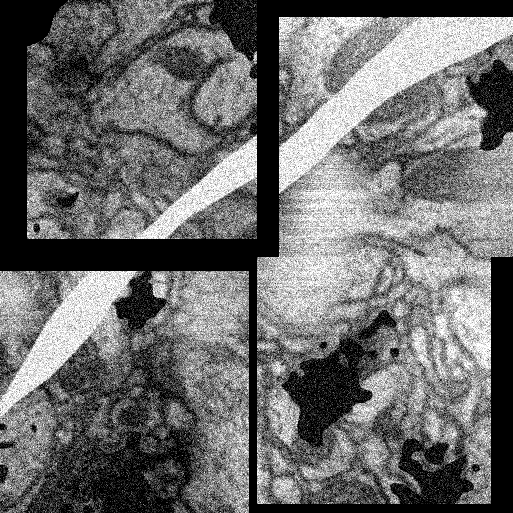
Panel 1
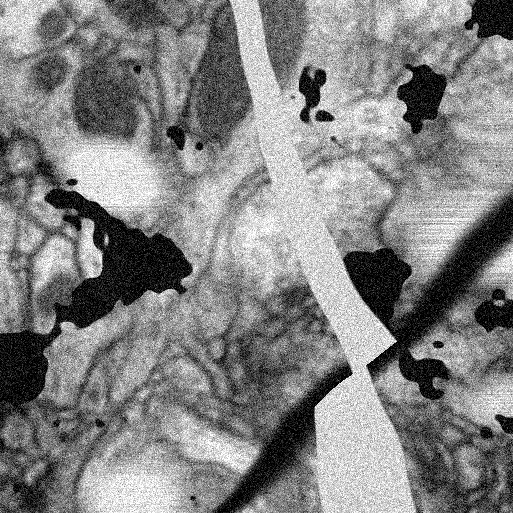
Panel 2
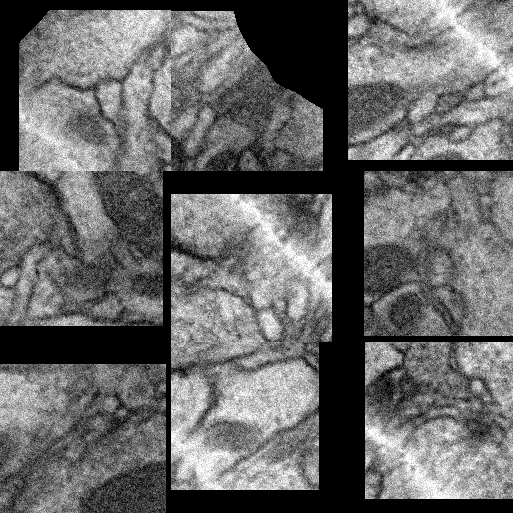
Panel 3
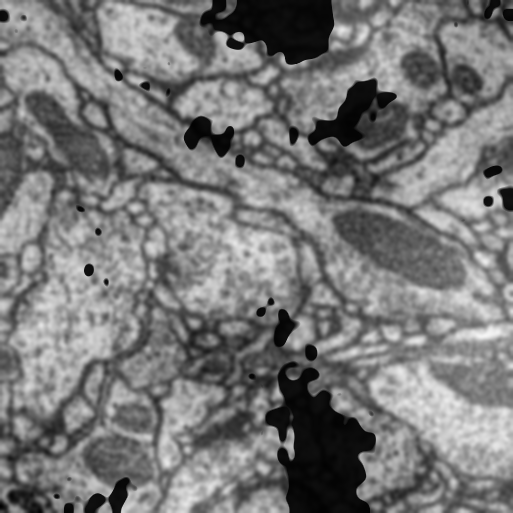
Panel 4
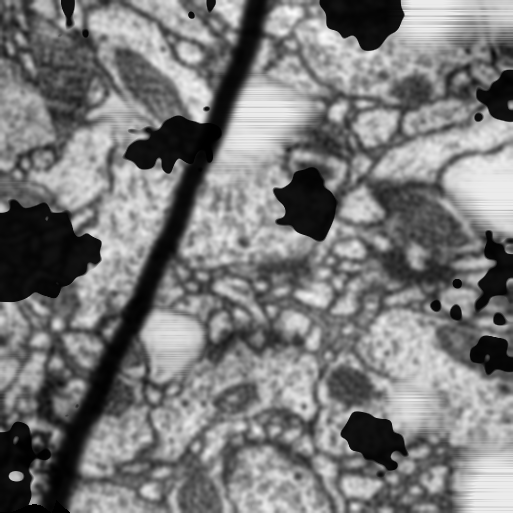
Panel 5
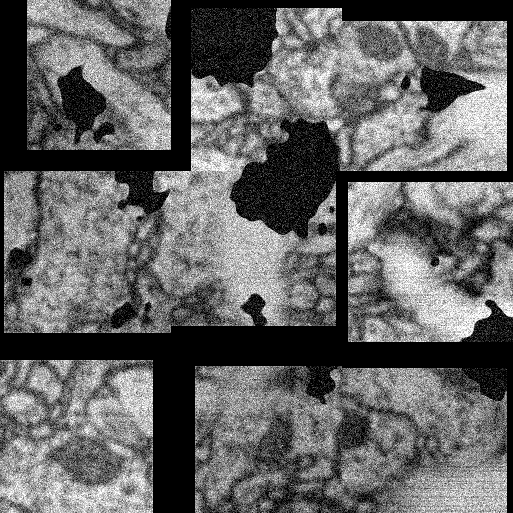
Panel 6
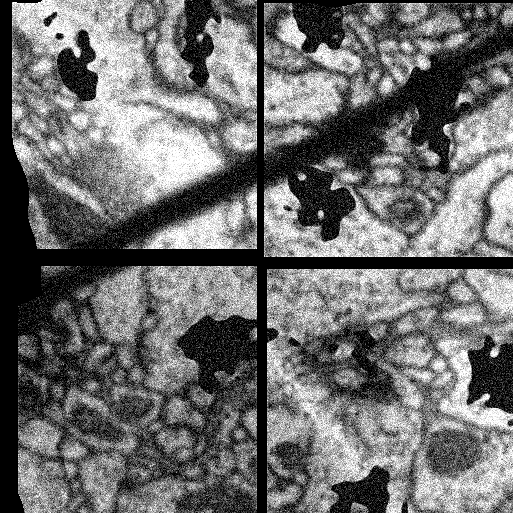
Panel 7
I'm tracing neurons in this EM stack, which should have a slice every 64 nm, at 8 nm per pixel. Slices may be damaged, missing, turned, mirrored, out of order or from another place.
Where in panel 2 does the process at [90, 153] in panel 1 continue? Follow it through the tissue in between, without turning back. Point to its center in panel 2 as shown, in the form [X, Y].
[65, 426]

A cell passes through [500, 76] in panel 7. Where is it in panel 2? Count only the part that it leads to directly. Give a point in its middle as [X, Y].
[89, 36]

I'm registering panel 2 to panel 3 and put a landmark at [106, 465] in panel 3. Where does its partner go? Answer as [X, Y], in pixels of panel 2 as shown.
[315, 47]

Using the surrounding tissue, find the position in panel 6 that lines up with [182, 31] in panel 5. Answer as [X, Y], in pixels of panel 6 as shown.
[114, 45]

